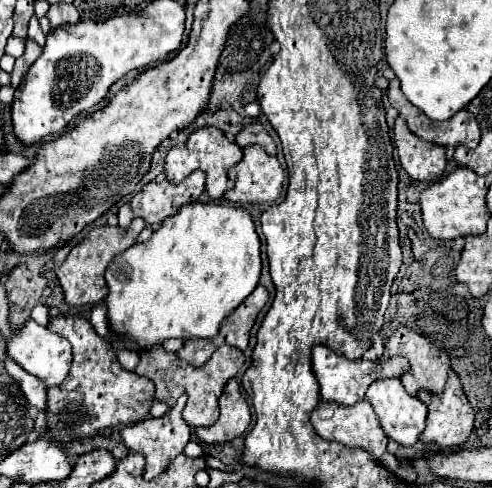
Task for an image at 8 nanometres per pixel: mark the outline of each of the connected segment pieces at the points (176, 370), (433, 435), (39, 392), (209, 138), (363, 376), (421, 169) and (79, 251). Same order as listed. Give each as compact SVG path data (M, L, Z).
M151 346L147 350L141 350L141 362L137 364L135 372L139 376L147 376L153 384L155 384L155 400L165 402L167 406L173 406L177 402L177 398L181 394L187 394L187 406L183 410L183 418L187 420L189 426L209 426L215 424L219 418L219 396L225 388L225 384L235 378L235 374L239 372L239 368L243 366L245 356L241 350L233 348L233 346L219 346L213 356L209 358L209 362L205 362L205 366L195 368L189 366L187 362L181 362L173 352L167 352L163 346Z
M449 370L449 380L445 384L445 390L441 394L433 394L433 392L427 392L427 390L419 390L417 392L417 398L423 400L429 408L429 414L427 414L427 426L425 430L421 432L421 442L429 444L439 444L441 448L453 448L453 446L459 446L463 444L469 434L473 432L473 420L475 420L475 410L473 406L469 404L463 388L461 388L461 382L459 382L459 376Z
M5 358L5 370L13 376L13 378L17 378L17 382L19 382L19 386L21 386L21 390L25 392L25 398L29 400L29 404L31 406L35 406L37 410L45 410L47 408L47 388L43 386L43 382L41 380L37 380L35 376L31 376L31 374L27 374L13 358Z
M205 126L195 130L189 140L181 146L173 146L165 156L165 174L167 180L173 184L179 184L183 178L187 178L193 170L203 170L207 174L207 192L213 200L219 200L225 190L231 186L227 178L227 170L235 166L241 160L241 148L235 142L229 142L225 134L217 126Z
M321 344L311 348L311 366L313 366L313 374L321 386L321 398L323 400L335 400L337 404L343 404L343 406L353 406L359 400L363 400L365 392L373 380L377 380L377 378L399 378L403 372L409 370L409 362L401 356L389 358L385 362L372 362L363 358L349 360L341 354L335 354L331 348L321 346Z
M399 116L393 128L395 146L403 170L419 182L437 182L445 172L445 146L431 144L415 136Z
M135 218L131 222L129 228L121 230L119 226L99 226L99 228L93 228L87 238L77 244L67 260L55 270L57 272L57 278L59 278L59 284L63 288L63 294L65 294L65 302L71 304L71 306L83 306L83 304L97 304L97 302L103 302L107 298L107 284L105 284L105 268L109 266L109 262L125 252L127 248L131 248L139 236L139 232L145 228L145 220L143 218Z

